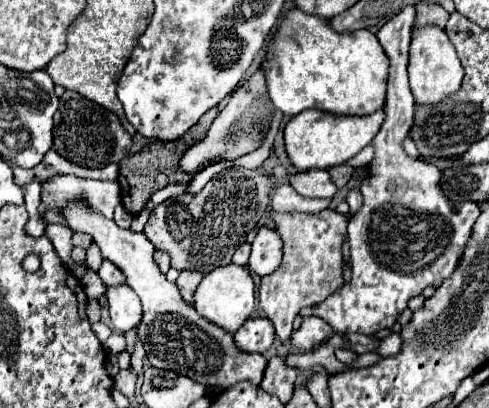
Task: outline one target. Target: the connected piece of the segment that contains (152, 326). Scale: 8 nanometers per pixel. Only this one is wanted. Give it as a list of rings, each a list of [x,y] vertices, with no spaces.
[[[86,203],[68,207],[64,217],[74,231],[92,235],[102,251],[102,257],[112,261],[126,275],[126,283],[140,297],[144,309],[140,339],[144,341],[146,357],[152,367],[174,371],[206,387],[228,389],[246,379],[256,385],[262,381],[262,371],[268,361],[262,355],[242,355],[242,351],[234,347],[230,333],[220,331],[220,327],[214,327],[210,321],[202,319],[194,307],[180,297],[176,283],[170,283],[154,263],[154,245],[144,233],[118,227],[114,221],[92,211]]]

